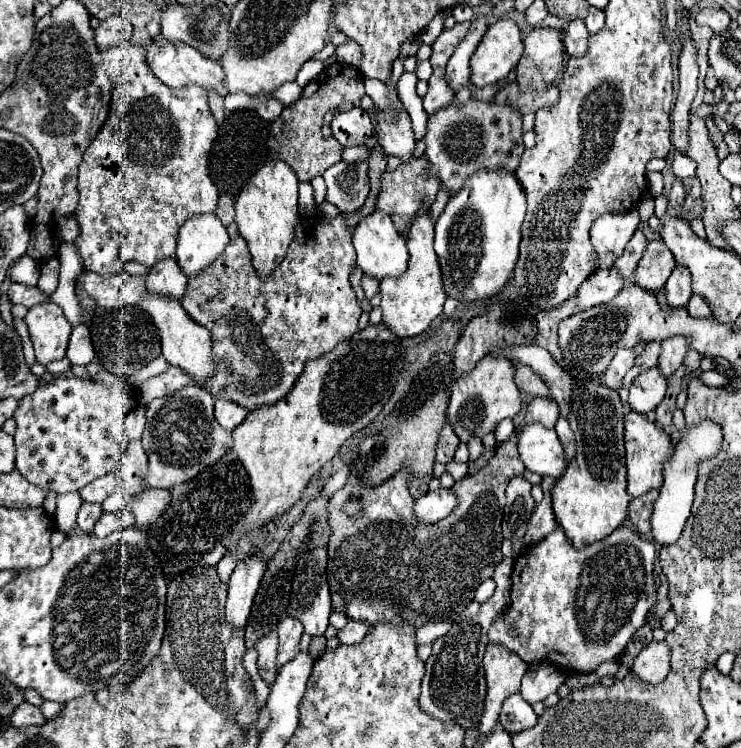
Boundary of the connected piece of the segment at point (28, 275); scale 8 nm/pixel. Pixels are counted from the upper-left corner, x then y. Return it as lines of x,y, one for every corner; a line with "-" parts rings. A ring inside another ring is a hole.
22,255
10,269
10,279
14,283
24,283
24,285
36,285
40,277
40,263
32,259
30,255

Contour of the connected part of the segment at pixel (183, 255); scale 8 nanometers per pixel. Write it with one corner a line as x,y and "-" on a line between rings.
214,213
198,215
180,227
176,261
188,279
198,277
224,253
228,243
226,227
218,223

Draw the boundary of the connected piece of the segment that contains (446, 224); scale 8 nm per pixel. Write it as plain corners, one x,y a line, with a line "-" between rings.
480,169
466,177
460,191
452,195
436,221
434,249
440,255
446,295
466,303
482,301
502,291
518,259
524,215
524,191
512,171

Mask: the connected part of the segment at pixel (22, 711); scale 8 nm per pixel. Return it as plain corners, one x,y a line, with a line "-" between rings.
22,703
22,707
18,707
18,711
14,711
14,715
10,717
10,725
14,727
30,727
30,725
44,725
46,717
42,715
42,711
30,703

